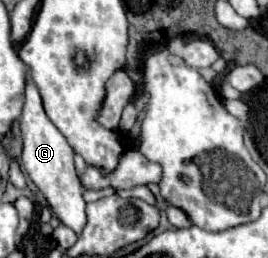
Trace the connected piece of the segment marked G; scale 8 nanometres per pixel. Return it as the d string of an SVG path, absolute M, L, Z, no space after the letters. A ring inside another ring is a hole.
M27 82L25 96L27 96L25 106L19 116L19 126L23 136L23 169L30 180L33 180L37 190L45 196L47 204L51 206L51 210L55 212L60 222L73 228L73 232L79 236L83 232L83 226L87 224L87 214L85 214L85 200L81 194L81 186L73 168L73 148L67 144L65 136L47 118L41 104L39 90L33 82Z

